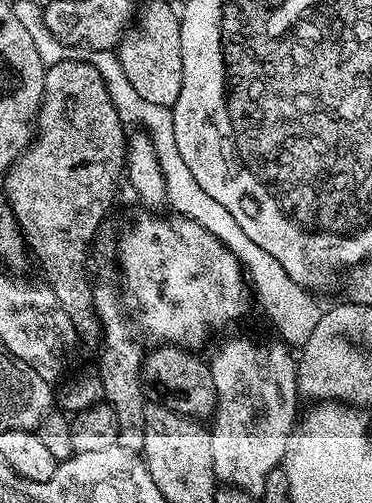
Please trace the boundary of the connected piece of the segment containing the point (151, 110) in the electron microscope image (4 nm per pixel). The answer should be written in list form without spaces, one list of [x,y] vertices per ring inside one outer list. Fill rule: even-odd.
[[[89,50],[87,61],[99,72],[107,92],[111,96],[111,104],[115,104],[115,112],[119,120],[126,126],[137,126],[144,133],[149,135],[153,141],[155,156],[159,162],[159,168],[163,172],[165,181],[165,197],[168,205],[174,206],[176,213],[184,218],[195,220],[197,225],[207,228],[211,236],[215,236],[221,243],[230,250],[241,262],[241,268],[245,271],[248,281],[251,283],[255,298],[261,301],[261,306],[265,309],[267,317],[273,321],[273,326],[277,329],[276,337],[280,341],[293,348],[300,348],[307,340],[311,340],[311,332],[319,324],[319,320],[326,312],[324,305],[320,306],[311,295],[305,294],[306,287],[300,282],[293,282],[283,270],[283,264],[275,260],[243,232],[235,216],[219,204],[219,200],[211,200],[199,184],[195,184],[195,176],[187,172],[187,164],[183,164],[183,156],[179,156],[179,148],[175,148],[173,139],[173,112],[170,107],[151,104],[151,100],[143,100],[135,88],[131,88],[131,80],[123,76],[122,65],[117,60],[116,53],[110,50]]]

